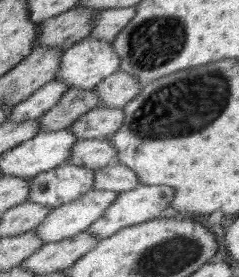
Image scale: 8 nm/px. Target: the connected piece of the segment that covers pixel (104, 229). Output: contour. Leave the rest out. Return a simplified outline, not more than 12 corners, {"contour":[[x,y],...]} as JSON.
{"contour":[[172,186],[120,192],[87,233],[103,239],[170,206]]}

